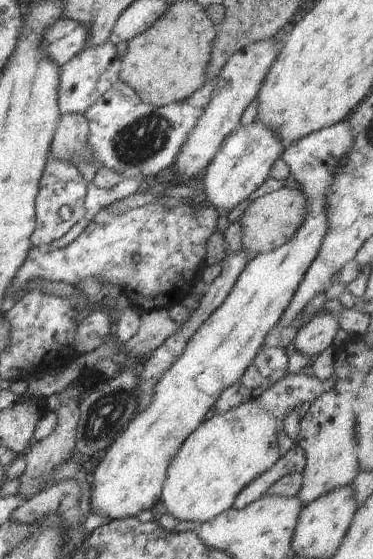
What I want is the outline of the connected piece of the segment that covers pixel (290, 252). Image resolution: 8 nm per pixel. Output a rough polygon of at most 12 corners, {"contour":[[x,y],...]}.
{"contour":[[346,119],[282,151],[304,194],[89,480],[92,513],[160,500],[170,461],[277,327],[329,228]]}

